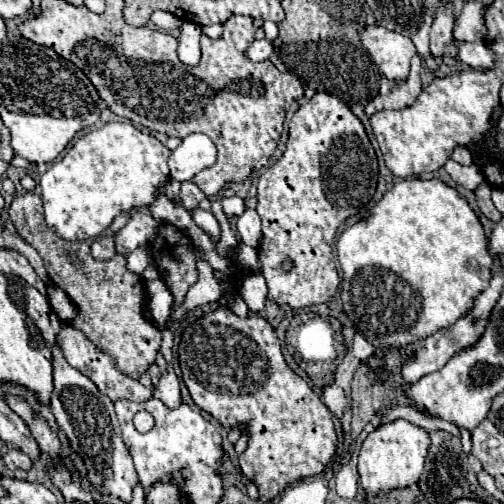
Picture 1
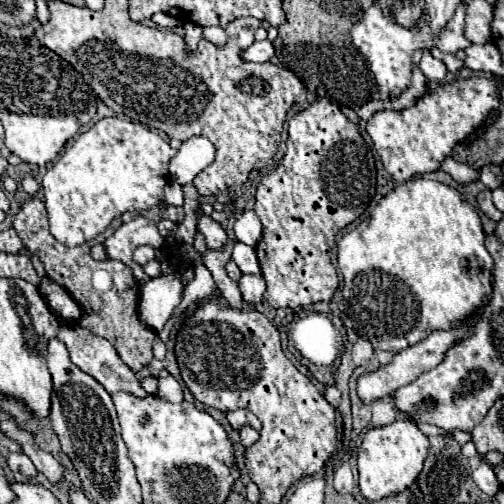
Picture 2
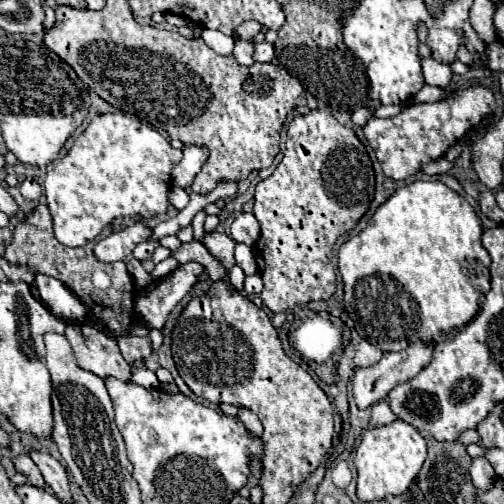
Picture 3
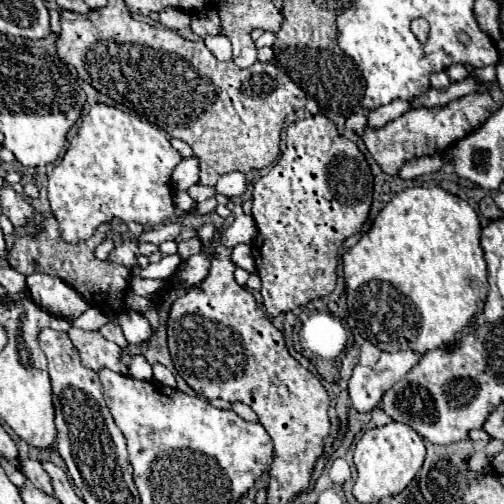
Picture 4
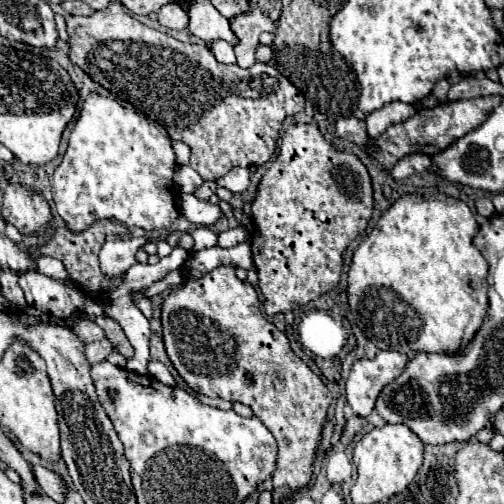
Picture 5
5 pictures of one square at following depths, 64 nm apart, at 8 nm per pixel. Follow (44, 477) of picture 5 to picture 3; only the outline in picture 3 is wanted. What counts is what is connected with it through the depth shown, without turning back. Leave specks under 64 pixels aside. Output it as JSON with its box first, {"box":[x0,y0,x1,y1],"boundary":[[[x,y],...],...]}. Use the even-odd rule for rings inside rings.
{"box":[12,454,46,488],"boundary":[[[24,454],[24,456],[16,456],[16,458],[12,458],[12,462],[14,462],[16,472],[20,472],[20,474],[24,474],[24,476],[28,478],[28,484],[38,486],[38,488],[44,488],[44,486],[46,486],[40,470],[38,470],[36,464],[30,460],[30,456],[26,456],[26,454]]]}

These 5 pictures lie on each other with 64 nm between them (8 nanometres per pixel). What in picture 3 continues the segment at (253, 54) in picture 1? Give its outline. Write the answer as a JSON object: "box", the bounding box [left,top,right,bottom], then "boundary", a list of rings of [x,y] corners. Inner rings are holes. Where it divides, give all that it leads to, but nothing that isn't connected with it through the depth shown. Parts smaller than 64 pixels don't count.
{"box":[252,42,274,62],"boundary":[[[260,42],[260,44],[254,44],[254,54],[252,58],[256,62],[270,62],[274,58],[274,46],[268,44],[268,42]]]}

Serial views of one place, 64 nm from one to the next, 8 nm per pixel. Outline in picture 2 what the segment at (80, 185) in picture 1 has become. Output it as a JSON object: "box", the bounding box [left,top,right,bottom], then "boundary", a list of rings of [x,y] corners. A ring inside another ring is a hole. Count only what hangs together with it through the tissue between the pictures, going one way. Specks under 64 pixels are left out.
{"box":[42,118,176,246],"boundary":[[[104,118],[88,132],[80,134],[70,150],[58,158],[42,178],[44,204],[50,220],[50,234],[68,246],[80,246],[102,234],[108,224],[124,212],[144,212],[164,202],[164,186],[168,184],[168,162],[176,154],[156,132],[148,130],[136,120]]]}

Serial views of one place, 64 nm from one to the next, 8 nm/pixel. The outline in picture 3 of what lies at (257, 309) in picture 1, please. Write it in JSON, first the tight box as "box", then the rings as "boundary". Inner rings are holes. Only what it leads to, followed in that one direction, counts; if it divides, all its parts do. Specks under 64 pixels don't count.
{"box":[244,274,264,298],"boundary":[[[258,274],[246,276],[246,278],[244,278],[244,294],[246,294],[248,298],[260,296],[262,290],[264,290],[264,284],[262,284],[262,278],[260,278]]]}

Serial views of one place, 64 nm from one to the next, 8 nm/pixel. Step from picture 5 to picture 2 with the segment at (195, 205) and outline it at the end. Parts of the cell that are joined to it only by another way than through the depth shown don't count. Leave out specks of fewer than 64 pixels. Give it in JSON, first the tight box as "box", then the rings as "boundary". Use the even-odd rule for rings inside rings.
{"box":[164,182,184,206],"boundary":[[[170,182],[170,184],[164,188],[164,194],[166,194],[166,204],[172,204],[172,206],[182,206],[184,196],[182,196],[182,186],[180,186],[180,184]]]}

